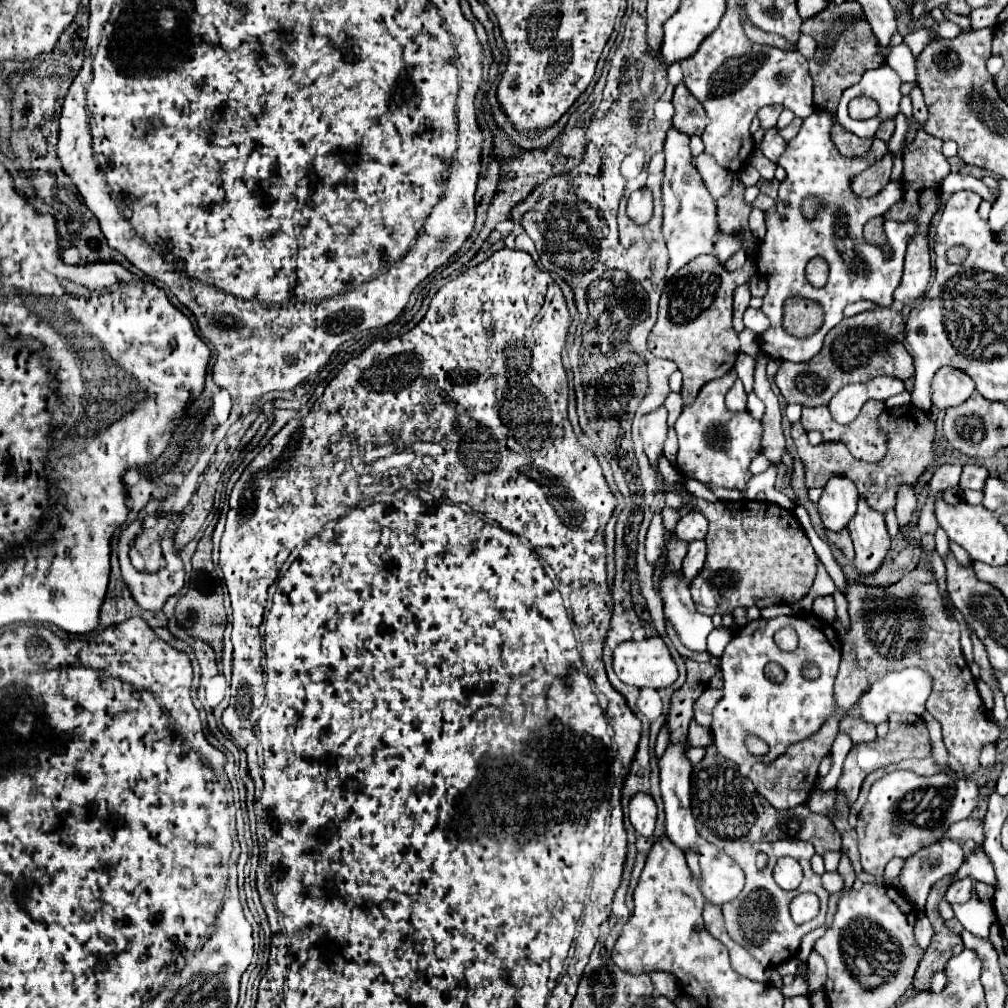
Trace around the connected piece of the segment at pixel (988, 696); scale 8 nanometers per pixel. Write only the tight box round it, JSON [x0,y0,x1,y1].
[977,679,994,712]

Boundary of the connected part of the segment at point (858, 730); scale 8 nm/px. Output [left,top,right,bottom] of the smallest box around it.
[838,709,876,745]

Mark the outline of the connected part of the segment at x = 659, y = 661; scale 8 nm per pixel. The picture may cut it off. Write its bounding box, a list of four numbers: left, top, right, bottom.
[612,637,678,689]

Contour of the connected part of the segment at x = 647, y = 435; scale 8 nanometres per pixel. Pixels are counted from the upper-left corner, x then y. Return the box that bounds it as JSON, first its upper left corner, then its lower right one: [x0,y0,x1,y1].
[640,407,818,615]

